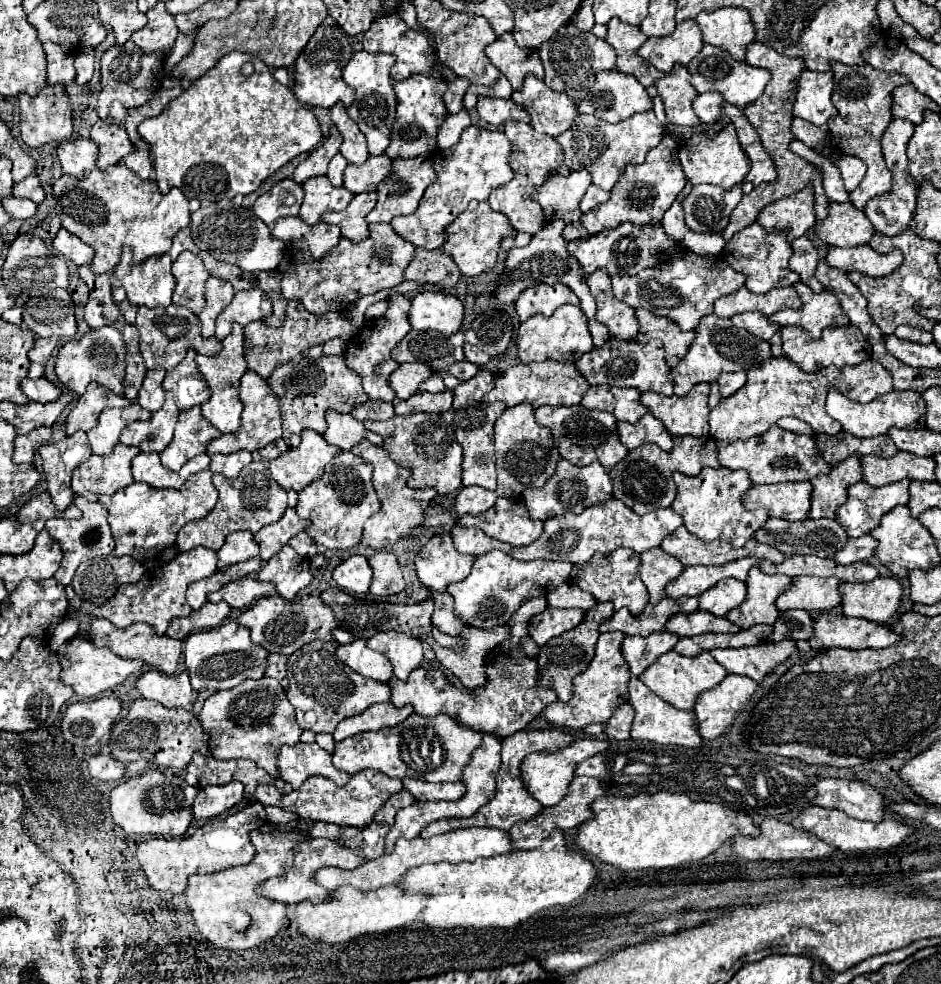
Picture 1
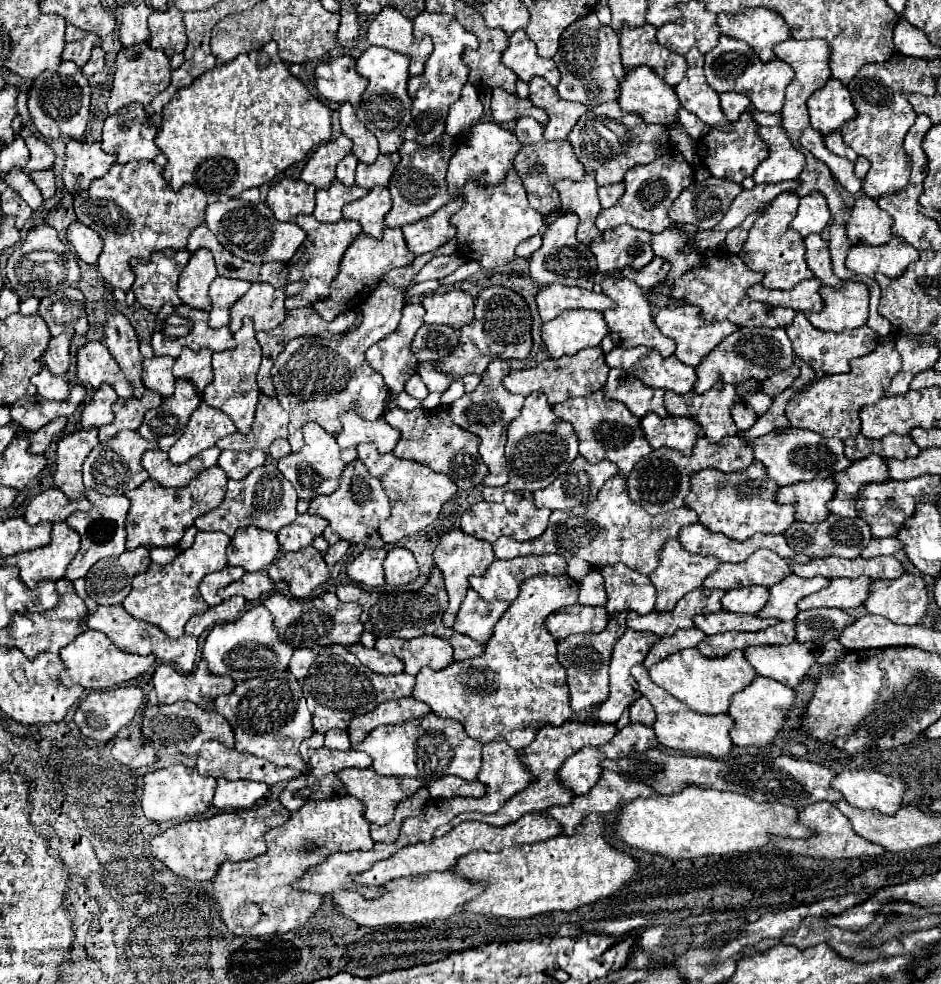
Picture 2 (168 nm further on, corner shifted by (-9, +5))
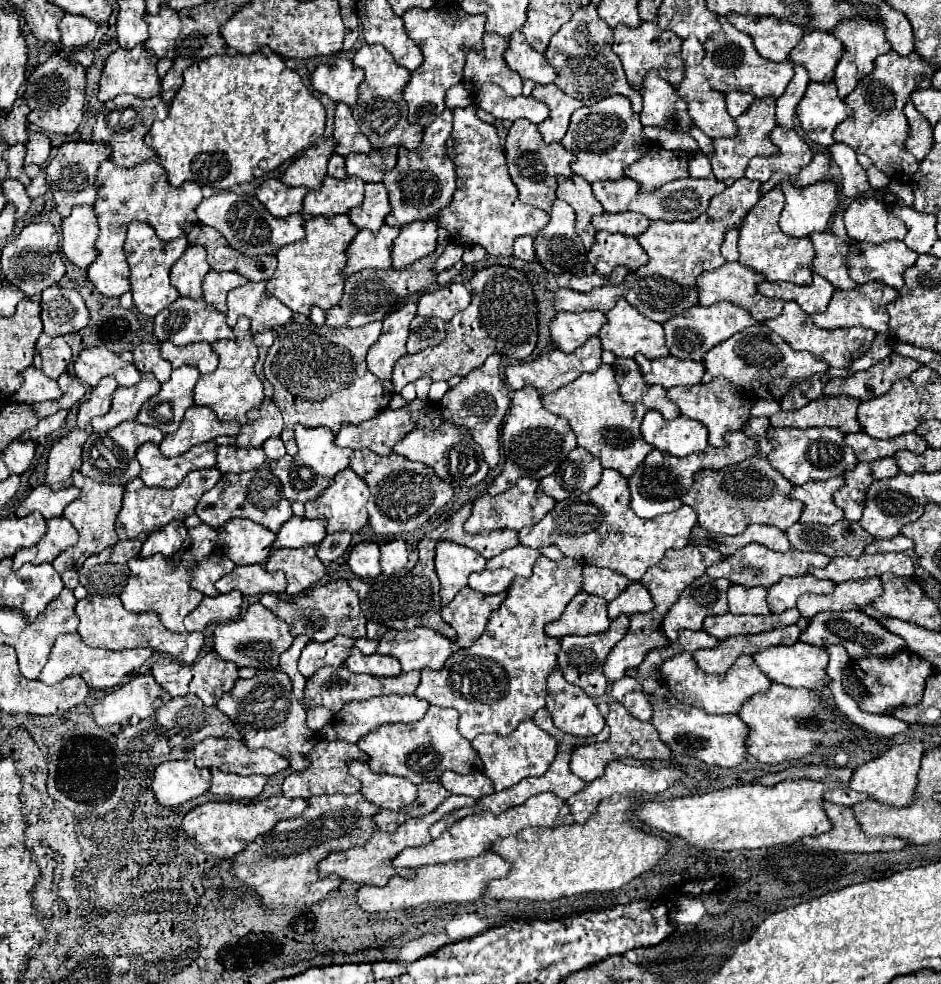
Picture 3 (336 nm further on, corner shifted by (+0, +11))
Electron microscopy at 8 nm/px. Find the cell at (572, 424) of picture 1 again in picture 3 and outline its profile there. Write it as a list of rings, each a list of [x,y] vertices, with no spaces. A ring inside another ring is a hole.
[[[602,363],[594,373],[582,373],[574,383],[558,389],[558,393],[554,391],[542,397],[542,405],[550,413],[568,419],[578,439],[578,447],[584,447],[598,457],[602,467],[616,469],[624,477],[630,477],[642,459],[652,451],[640,433],[640,423],[648,409],[642,405],[630,405],[620,397],[610,365]]]

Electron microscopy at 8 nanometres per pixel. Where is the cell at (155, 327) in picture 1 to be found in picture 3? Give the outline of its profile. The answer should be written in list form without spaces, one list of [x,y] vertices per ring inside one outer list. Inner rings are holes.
[[[180,297],[170,307],[154,317],[154,337],[158,341],[172,341],[174,345],[190,345],[196,341],[216,343],[220,339],[232,339],[232,329],[226,325],[226,315],[216,311],[214,307],[206,307],[206,303]]]

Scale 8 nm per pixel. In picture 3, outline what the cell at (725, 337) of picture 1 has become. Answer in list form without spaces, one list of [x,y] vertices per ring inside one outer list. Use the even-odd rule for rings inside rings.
[[[758,323],[754,327],[746,327],[746,331],[740,331],[738,335],[732,335],[726,339],[726,343],[718,343],[712,347],[704,357],[704,377],[702,383],[710,383],[714,377],[722,375],[734,385],[746,387],[746,391],[758,395],[758,397],[772,397],[780,399],[780,395],[788,393],[788,387],[794,381],[802,381],[814,373],[824,373],[828,365],[820,359],[816,359],[810,353],[794,351],[780,335],[768,329],[766,323]]]

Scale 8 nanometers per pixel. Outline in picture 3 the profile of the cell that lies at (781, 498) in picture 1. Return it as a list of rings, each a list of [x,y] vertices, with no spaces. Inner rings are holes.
[[[832,477],[828,481],[808,481],[804,485],[796,485],[790,493],[790,499],[798,499],[804,503],[804,513],[800,515],[800,521],[822,525],[832,525],[840,521],[844,513],[834,505],[832,493],[842,487],[842,481],[842,477]]]

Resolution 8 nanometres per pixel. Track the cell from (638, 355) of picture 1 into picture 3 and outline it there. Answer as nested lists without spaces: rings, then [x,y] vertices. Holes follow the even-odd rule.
[[[636,355],[634,361],[640,367],[642,377],[646,383],[662,385],[664,389],[678,387],[678,385],[696,385],[704,375],[704,367],[698,361],[686,361],[678,357],[660,357],[660,359],[646,359],[644,355]]]

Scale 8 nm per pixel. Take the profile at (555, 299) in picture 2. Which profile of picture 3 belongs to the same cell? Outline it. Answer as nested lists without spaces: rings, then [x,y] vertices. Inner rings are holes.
[[[746,177],[736,179],[726,191],[720,195],[714,195],[710,209],[700,215],[696,221],[690,223],[668,223],[668,221],[652,221],[650,227],[638,237],[640,245],[648,253],[648,263],[644,269],[634,271],[630,277],[626,277],[624,283],[612,287],[596,287],[588,293],[574,291],[570,287],[562,287],[554,291],[554,311],[588,311],[598,309],[602,313],[608,313],[620,297],[628,299],[632,305],[642,305],[644,299],[644,317],[664,323],[666,319],[672,319],[674,315],[680,315],[686,311],[686,307],[692,307],[698,303],[696,295],[696,277],[706,271],[720,267],[726,263],[726,259],[720,255],[720,243],[724,233],[730,227],[740,227],[744,215],[758,203],[760,191],[758,181],[750,181]]]

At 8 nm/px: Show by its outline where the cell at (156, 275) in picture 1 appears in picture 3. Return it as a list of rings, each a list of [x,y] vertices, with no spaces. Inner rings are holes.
[[[130,223],[124,243],[124,253],[130,265],[130,291],[134,295],[134,305],[138,307],[140,313],[154,317],[156,313],[160,313],[180,297],[178,291],[170,285],[168,273],[172,265],[178,261],[178,257],[182,257],[186,247],[188,247],[186,237],[164,243],[156,237],[154,229],[148,223]]]

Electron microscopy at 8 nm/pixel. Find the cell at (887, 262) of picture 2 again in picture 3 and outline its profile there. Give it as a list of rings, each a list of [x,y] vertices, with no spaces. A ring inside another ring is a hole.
[[[886,241],[882,245],[856,243],[850,247],[846,257],[848,275],[856,283],[882,281],[894,289],[900,289],[906,267],[912,267],[916,253],[908,249],[902,241]]]

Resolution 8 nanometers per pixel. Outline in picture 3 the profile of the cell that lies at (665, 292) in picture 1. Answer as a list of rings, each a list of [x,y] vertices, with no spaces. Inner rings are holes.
[[[738,261],[734,263],[724,263],[722,267],[714,269],[714,271],[704,271],[700,277],[698,277],[698,283],[696,283],[696,289],[698,289],[698,303],[700,305],[712,305],[712,303],[718,303],[718,301],[730,301],[732,305],[738,305],[742,307],[744,311],[748,311],[754,319],[758,321],[766,321],[766,319],[772,319],[776,317],[782,307],[784,307],[784,301],[782,299],[770,299],[770,297],[764,297],[756,291],[756,285],[762,281],[762,275],[760,273],[754,273],[750,267],[746,265],[740,265]]]

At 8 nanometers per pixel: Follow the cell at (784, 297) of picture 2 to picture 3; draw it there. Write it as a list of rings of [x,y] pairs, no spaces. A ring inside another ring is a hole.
[[[814,275],[810,285],[795,285],[794,283],[758,283],[758,291],[764,297],[776,297],[784,301],[796,301],[806,313],[820,313],[826,309],[834,287],[820,275]]]

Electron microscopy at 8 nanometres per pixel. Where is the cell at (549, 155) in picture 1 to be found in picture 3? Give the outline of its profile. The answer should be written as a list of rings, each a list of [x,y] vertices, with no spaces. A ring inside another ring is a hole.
[[[516,119],[512,123],[512,127],[508,129],[506,163],[508,163],[512,181],[520,191],[522,203],[528,203],[532,207],[538,207],[538,209],[544,209],[546,213],[550,213],[552,203],[556,199],[556,177],[558,175],[570,177],[572,161],[574,161],[574,155],[570,151],[566,151],[560,143],[550,143],[550,145],[544,143],[542,135],[538,135],[536,125],[530,123],[528,119]]]

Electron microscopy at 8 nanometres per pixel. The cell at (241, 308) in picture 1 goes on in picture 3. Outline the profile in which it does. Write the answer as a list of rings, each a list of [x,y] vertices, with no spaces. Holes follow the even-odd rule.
[[[248,281],[242,287],[236,287],[228,295],[228,325],[234,327],[236,319],[244,315],[250,319],[250,331],[258,333],[264,329],[276,329],[286,325],[292,319],[292,311],[274,295],[266,293],[266,283]]]

